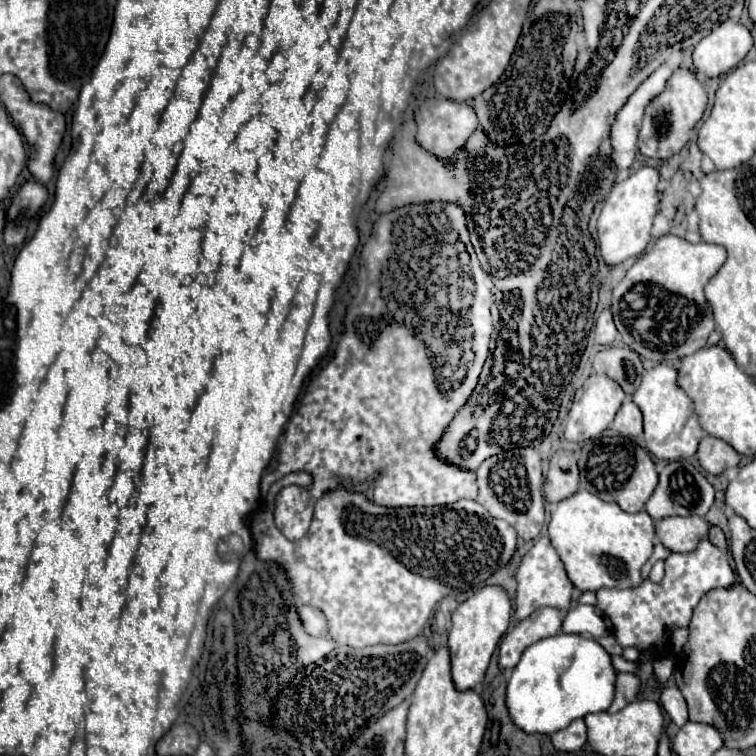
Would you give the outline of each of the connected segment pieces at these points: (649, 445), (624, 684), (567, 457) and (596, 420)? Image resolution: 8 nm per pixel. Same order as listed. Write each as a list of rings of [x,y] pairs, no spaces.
[[[658,364],[646,370],[646,376],[642,376],[642,384],[634,392],[632,400],[642,410],[644,440],[646,440],[646,450],[650,454],[654,454],[660,460],[680,460],[680,458],[690,458],[696,454],[698,444],[704,436],[704,430],[700,428],[698,414],[694,412],[692,400],[678,386],[676,368],[668,364]]]
[[[618,674],[616,676],[616,690],[614,690],[614,702],[610,704],[610,712],[622,710],[626,704],[630,704],[640,688],[640,680],[634,674]]]
[[[558,450],[550,460],[544,494],[548,502],[560,502],[578,490],[576,458],[568,450]]]
[[[592,374],[582,384],[582,388],[576,392],[576,398],[574,398],[572,408],[570,408],[570,414],[568,414],[568,424],[564,428],[564,436],[570,442],[586,442],[590,438],[598,438],[612,424],[618,408],[624,402],[624,396],[626,394],[622,392],[620,384],[614,384],[614,380],[610,380],[608,376]]]

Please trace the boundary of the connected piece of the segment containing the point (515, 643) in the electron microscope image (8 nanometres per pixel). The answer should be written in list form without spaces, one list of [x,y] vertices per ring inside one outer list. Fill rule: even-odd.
[[[538,608],[526,620],[518,622],[500,642],[500,654],[498,654],[500,670],[514,668],[514,664],[518,664],[522,652],[530,644],[546,636],[558,634],[560,626],[562,626],[562,612],[556,608]]]

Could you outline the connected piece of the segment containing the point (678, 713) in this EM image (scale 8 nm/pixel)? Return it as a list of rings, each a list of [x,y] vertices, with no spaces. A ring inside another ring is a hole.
[[[666,686],[662,688],[660,694],[660,704],[664,706],[664,710],[668,712],[668,716],[672,718],[672,722],[676,726],[684,726],[688,720],[688,710],[686,710],[686,700],[682,696],[682,692],[676,686]]]

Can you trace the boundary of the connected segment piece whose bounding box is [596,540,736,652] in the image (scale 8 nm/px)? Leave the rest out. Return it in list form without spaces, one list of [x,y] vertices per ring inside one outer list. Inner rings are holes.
[[[702,540],[694,552],[670,554],[666,558],[666,574],[662,582],[644,580],[638,588],[600,588],[596,592],[596,606],[610,618],[614,626],[616,642],[626,648],[634,646],[638,650],[656,650],[668,646],[670,636],[676,628],[686,628],[692,618],[694,606],[700,598],[716,588],[732,588],[736,582],[728,558],[710,540]]]

